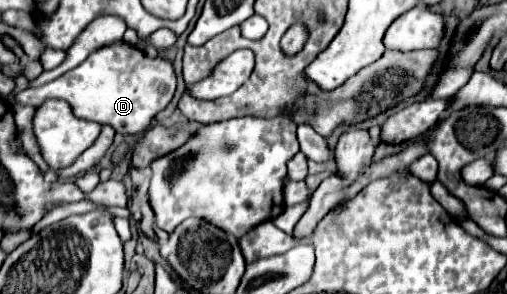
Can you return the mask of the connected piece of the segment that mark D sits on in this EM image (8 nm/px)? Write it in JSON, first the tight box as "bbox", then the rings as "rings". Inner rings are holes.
{"bbox":[17,40,177,134],"rings":[[[117,40],[103,48],[97,48],[87,56],[83,64],[65,72],[57,80],[39,88],[27,88],[17,96],[17,104],[41,106],[47,98],[65,100],[73,114],[81,120],[91,120],[111,126],[117,134],[143,134],[151,120],[167,108],[177,88],[177,76],[173,64],[165,58],[149,58],[139,48]]]}

